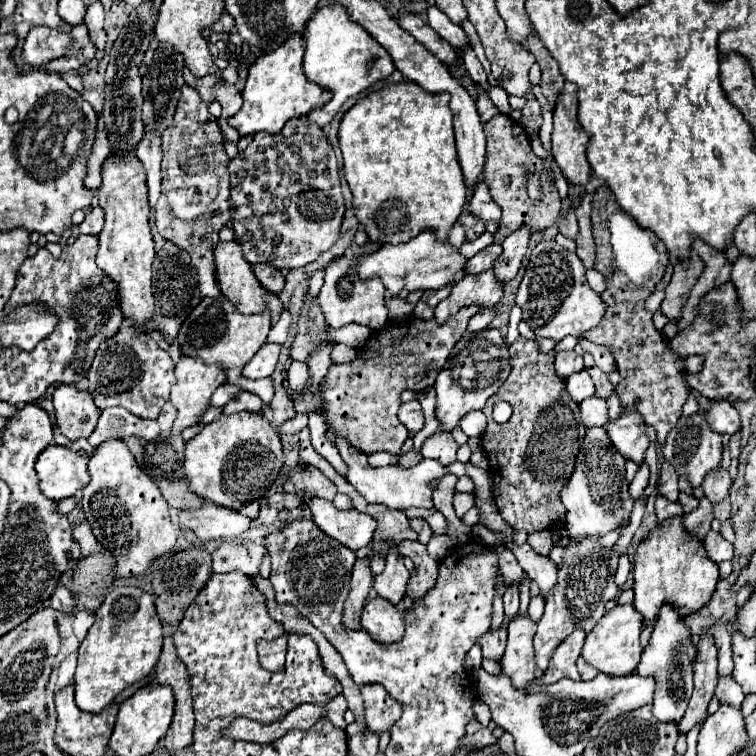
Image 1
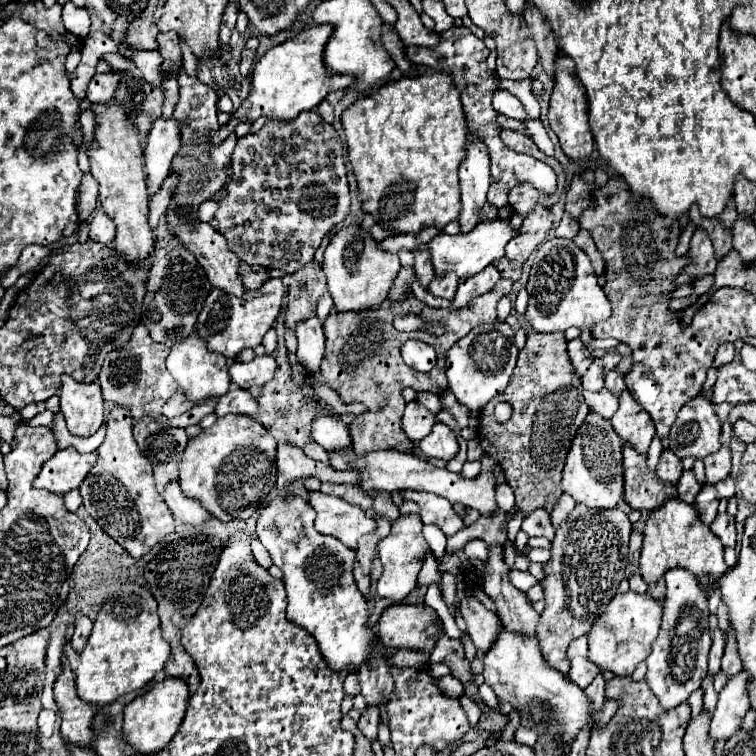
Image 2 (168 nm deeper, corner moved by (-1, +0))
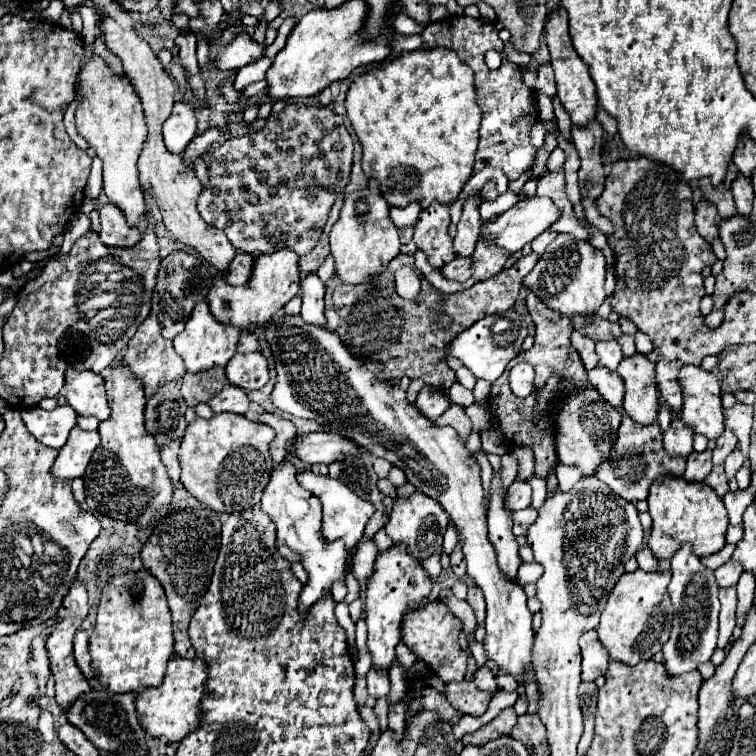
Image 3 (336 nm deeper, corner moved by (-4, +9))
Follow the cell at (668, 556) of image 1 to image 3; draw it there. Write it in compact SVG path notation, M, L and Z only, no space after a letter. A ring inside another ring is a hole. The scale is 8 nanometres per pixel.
M661 475L649 489L649 513L653 517L653 531L649 537L649 549L657 559L669 559L675 555L677 547L683 541L693 545L693 553L697 557L707 557L723 549L725 531L729 527L729 517L723 501L717 497L713 489L709 489L703 481L691 483L683 477Z

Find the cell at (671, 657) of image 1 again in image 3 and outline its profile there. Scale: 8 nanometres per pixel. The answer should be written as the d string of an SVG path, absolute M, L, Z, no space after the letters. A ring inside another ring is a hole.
M683 543L679 551L671 557L671 573L673 579L669 583L669 595L675 607L673 617L673 635L663 647L665 667L669 675L681 675L697 669L699 663L711 659L717 649L717 615L719 615L719 585L715 581L713 571L701 565L699 557L693 553L689 543Z

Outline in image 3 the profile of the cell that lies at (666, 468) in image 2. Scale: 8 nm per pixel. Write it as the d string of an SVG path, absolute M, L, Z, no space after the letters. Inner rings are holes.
M675 415L669 429L663 433L663 447L669 455L689 455L693 451L693 435L693 429Z

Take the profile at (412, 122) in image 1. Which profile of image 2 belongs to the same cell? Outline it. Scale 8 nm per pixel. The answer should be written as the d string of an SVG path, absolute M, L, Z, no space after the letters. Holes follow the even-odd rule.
M418 68L420 76L404 76L396 82L388 82L372 96L358 98L342 114L342 126L348 144L348 158L358 182L358 194L362 210L372 214L374 220L392 232L418 234L420 230L444 226L460 216L460 186L458 166L462 152L466 152L466 118L450 74L436 72L432 68Z

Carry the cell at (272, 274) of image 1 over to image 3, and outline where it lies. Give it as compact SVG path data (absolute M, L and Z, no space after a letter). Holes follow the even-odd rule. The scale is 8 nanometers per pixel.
M237 253L235 259L229 263L227 273L223 273L223 279L225 279L229 285L247 283L247 281L249 281L247 277L249 277L251 265L253 265L253 257L249 257L247 253Z

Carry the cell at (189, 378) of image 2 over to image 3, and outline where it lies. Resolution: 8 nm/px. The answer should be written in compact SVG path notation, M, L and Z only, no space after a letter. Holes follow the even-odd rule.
M207 299L199 301L183 329L183 333L179 333L175 339L173 339L173 345L175 345L175 351L177 355L185 361L185 367L189 373L199 373L199 371L207 371L207 369L213 369L217 365L225 367L229 363L229 359L235 355L235 349L237 349L237 343L239 343L239 335L241 335L241 329L233 327L233 325L223 325L219 323L211 311L209 311L209 303Z

